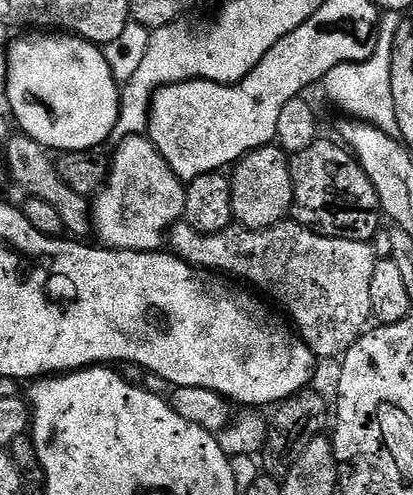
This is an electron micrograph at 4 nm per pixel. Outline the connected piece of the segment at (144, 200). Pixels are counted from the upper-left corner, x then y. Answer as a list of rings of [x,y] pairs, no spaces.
[[[132,135],[131,137],[120,140],[120,142],[118,142],[116,145],[118,146],[117,152],[112,152],[109,176],[107,177],[105,186],[97,192],[91,203],[92,230],[95,233],[97,230],[98,237],[102,239],[98,240],[100,240],[100,242],[104,244],[106,248],[115,251],[161,251],[169,232],[173,230],[173,227],[176,226],[177,223],[182,222],[186,184],[180,178],[178,178],[171,168],[169,168],[167,161],[159,153],[159,149],[155,149],[153,142],[151,142],[145,135]]]

